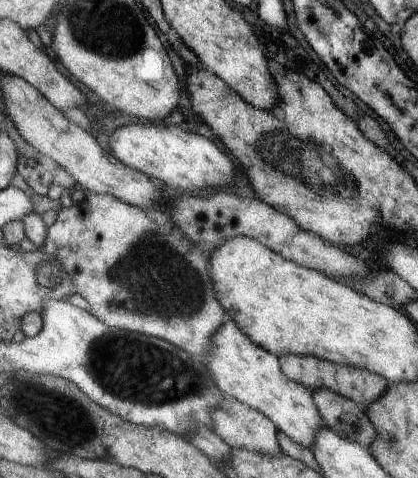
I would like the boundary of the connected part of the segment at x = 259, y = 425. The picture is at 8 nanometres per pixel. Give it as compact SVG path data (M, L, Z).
M226 397L225 401L212 411L213 432L218 434L231 449L247 449L251 453L259 453L277 457L283 455L283 449L277 441L277 430L273 423L257 411L247 405L235 400L234 398Z

